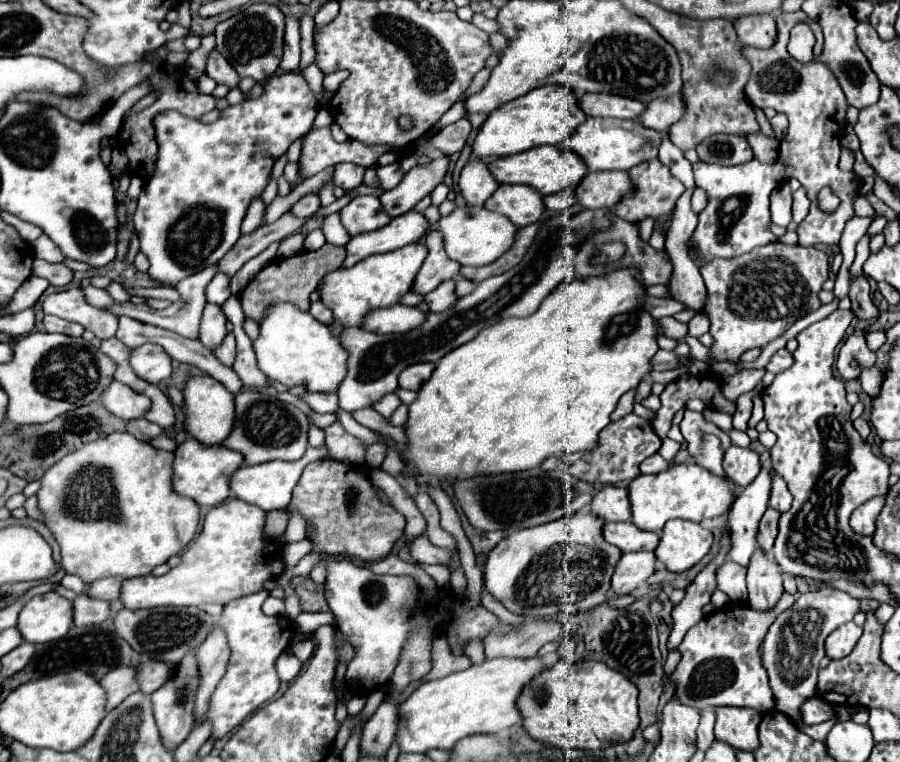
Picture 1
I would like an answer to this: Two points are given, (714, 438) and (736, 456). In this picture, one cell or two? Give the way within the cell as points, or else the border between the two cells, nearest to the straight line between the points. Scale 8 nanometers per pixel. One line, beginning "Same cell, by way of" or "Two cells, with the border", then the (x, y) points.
Two cells, with the border (724, 476), (722, 458), (725, 454), (725, 451), (732, 445)

